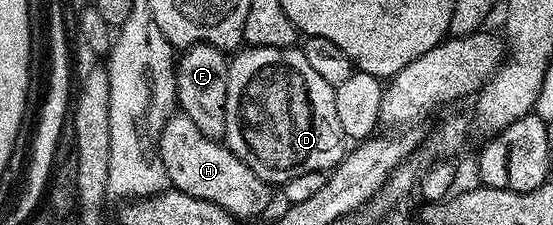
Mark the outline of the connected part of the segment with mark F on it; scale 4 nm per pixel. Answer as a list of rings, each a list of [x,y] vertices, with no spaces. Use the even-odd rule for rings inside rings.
[[[199,44],[196,46],[187,46],[181,51],[180,57],[177,59],[174,67],[174,92],[176,95],[176,106],[181,113],[188,116],[188,120],[192,120],[192,124],[196,124],[196,128],[200,128],[200,132],[204,132],[204,136],[218,140],[226,133],[226,97],[228,96],[228,72],[230,71],[230,64],[227,55],[223,51],[218,50],[214,46],[207,46]]]

